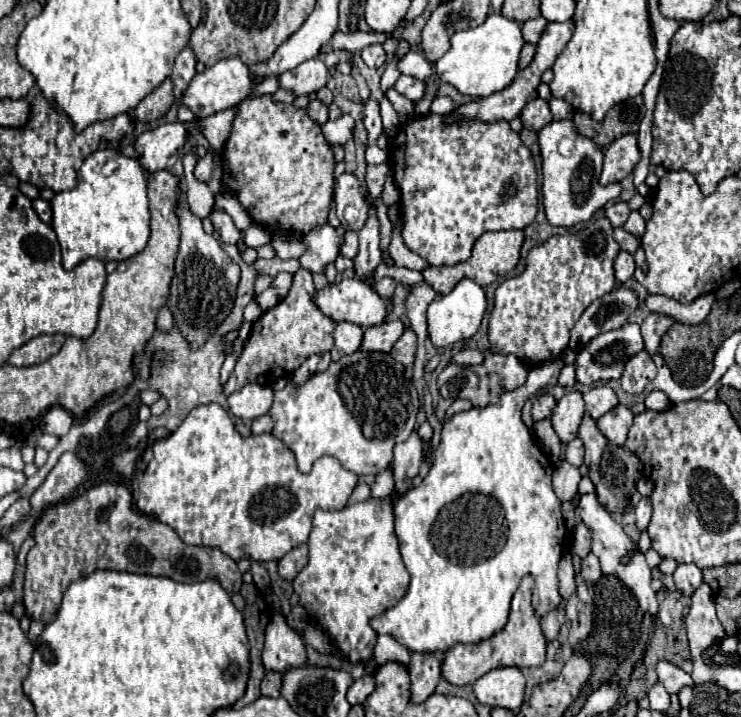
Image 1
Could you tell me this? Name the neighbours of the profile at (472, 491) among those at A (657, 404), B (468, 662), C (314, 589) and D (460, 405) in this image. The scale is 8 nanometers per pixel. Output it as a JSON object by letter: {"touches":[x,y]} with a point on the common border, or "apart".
{"A":"apart","B":{"touches":[508,613]},"C":{"touches":[405,567]},"D":{"touches":[457,413]}}

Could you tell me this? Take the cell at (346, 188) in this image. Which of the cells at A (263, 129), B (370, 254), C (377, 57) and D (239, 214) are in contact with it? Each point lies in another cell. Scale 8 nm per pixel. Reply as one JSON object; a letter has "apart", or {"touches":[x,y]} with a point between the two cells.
{"A":{"touches":[334,188]},"B":{"touches":[365,220]},"C":"apart","D":"apart"}

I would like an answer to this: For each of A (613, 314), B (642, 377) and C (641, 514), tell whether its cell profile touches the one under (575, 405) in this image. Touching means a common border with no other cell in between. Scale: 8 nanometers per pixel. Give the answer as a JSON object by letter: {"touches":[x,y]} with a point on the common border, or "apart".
{"A":"apart","B":"apart","C":"apart"}

